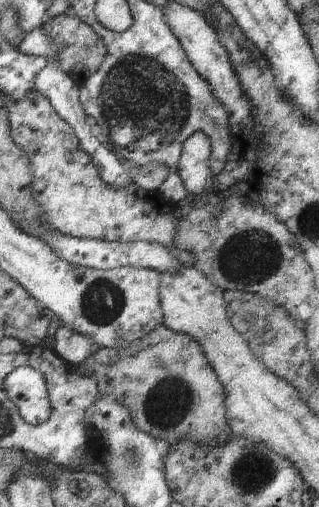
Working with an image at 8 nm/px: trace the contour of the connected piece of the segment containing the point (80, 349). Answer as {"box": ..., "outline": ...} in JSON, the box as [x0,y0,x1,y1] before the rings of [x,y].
{"box":[52,326,98,368],"outline":[[[60,326],[55,333],[52,349],[73,368],[98,350],[98,345],[91,340],[92,338],[75,333],[68,327]]]}

